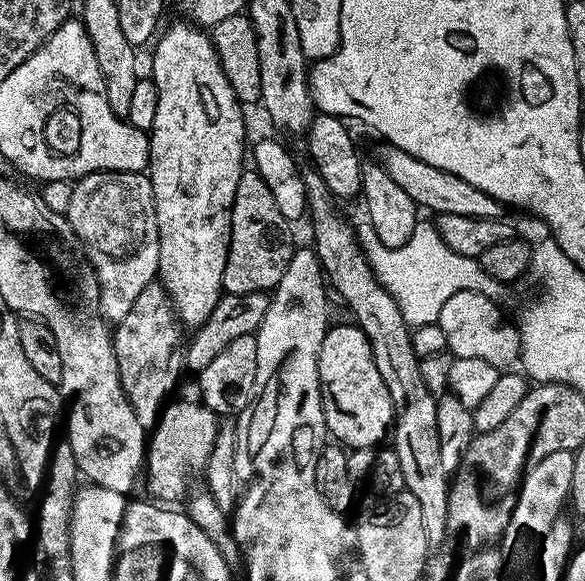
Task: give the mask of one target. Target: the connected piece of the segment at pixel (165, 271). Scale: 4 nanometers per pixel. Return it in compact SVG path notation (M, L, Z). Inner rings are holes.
M179 22L168 32L165 30L154 43L156 52L152 55L150 78L156 82L158 89L158 114L154 116L154 125L148 137L146 174L152 182L156 224L160 234L158 279L164 284L164 292L172 298L176 318L185 328L195 329L204 324L224 291L234 193L238 189L240 174L246 170L245 108L230 81L223 78L218 70L220 62L211 34L191 22Z

